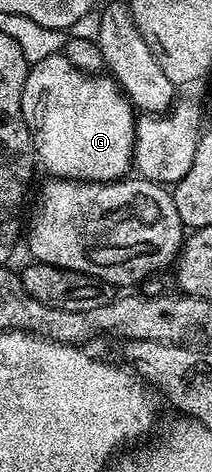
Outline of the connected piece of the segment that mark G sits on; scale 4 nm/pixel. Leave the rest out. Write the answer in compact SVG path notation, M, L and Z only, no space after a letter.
M54 53L49 59L41 59L28 68L21 107L38 164L42 168L44 165L52 178L111 182L128 176L127 168L132 168L135 155L137 113L114 77L83 73L62 53Z

